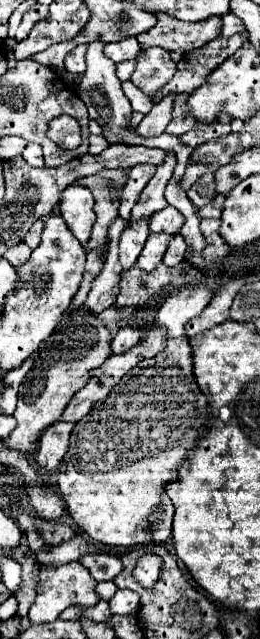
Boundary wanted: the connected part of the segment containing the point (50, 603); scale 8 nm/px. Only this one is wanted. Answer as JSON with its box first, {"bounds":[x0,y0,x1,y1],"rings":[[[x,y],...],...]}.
{"bounds":[28,561,100,623],"rings":[[[72,561],[72,563],[60,565],[60,567],[44,565],[44,569],[40,569],[40,583],[38,583],[36,599],[34,599],[32,607],[30,607],[28,617],[30,617],[32,623],[50,623],[54,619],[58,619],[58,615],[66,607],[74,607],[74,605],[92,607],[98,601],[100,601],[100,597],[96,593],[96,581],[82,563]]]}

